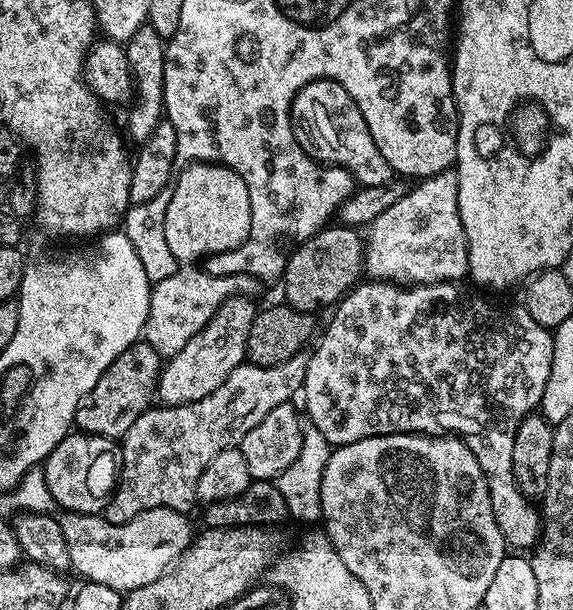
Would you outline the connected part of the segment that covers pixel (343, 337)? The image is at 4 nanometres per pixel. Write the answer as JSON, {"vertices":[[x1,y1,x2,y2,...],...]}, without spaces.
{"vertices":[[363,281,358,284,354,289,347,292,342,299,339,300,337,306,334,308,331,320,327,323,327,332,322,335,321,338,314,344,315,352,310,352,307,355,307,368,305,369,305,381,303,382,303,390,301,392,301,400,307,406,306,418,317,429,321,429,321,433,325,433,325,437,333,445,340,443,352,443,353,441,361,441,365,437,370,435,433,435,436,437,442,436,444,433,450,433,452,436,462,439,463,443,471,452,473,457,477,457,477,465,481,465,481,469,485,473,487,478,487,488,489,489,489,505,493,505,493,517,497,521,497,525,501,529,503,534,504,544,513,546,515,549,523,549,519,547,528,547,528,549,534,548,538,544,541,534,541,511,538,506,532,500,525,498,521,493,521,489,517,489,517,481,513,481,513,437,517,433,517,425,523,420,526,415,529,414,529,407,527,407,527,387,535,387,534,389,541,389,545,385,545,381,549,381,549,370,547,369,547,347,543,347,543,343,547,343,547,337,552,333,548,328,537,325,537,321,533,321,533,317,529,317,529,313,521,305,515,305,515,307,498,307,495,303,490,303,487,299,482,299,480,292,475,289,466,291,465,288,459,287,458,282,454,283,421,283,418,285,396,285,393,283,384,283,382,281]]}

